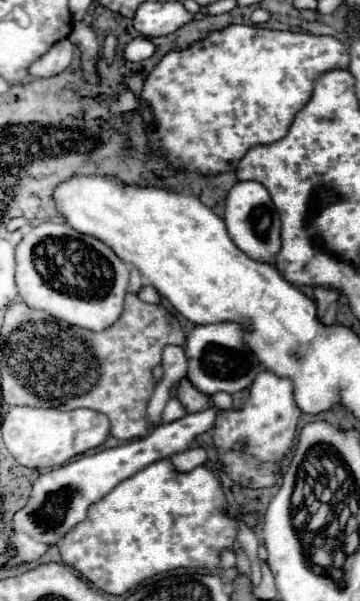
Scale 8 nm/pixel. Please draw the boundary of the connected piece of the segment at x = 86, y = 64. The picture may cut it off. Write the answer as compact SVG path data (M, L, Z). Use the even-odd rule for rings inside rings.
M81 21L73 23L73 31L69 35L71 43L75 43L81 51L81 73L83 81L97 85L99 83L99 73L97 73L97 59L99 59L99 41L93 33L93 29Z

